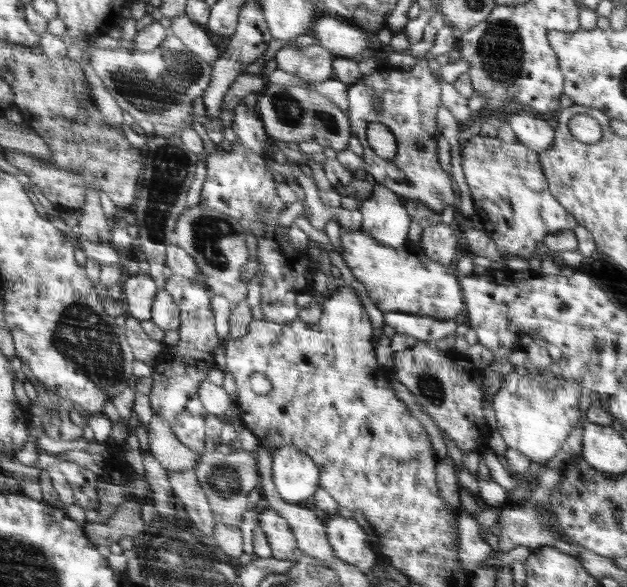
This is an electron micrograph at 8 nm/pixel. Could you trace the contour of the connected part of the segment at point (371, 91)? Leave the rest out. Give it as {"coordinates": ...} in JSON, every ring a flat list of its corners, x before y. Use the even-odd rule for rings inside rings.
{"coordinates":[[419,60,415,66,403,70,395,69,387,71,378,69,371,75,362,76,352,86,348,87,348,120,350,130,353,135,359,139,363,146,364,169,375,178,376,183,389,188,399,197,415,201,427,206,437,214,443,213,446,206,453,206,455,197,455,182,452,175,447,174,439,166,437,159,437,140,441,134,436,122,436,113,442,105,442,89,439,83,433,77,432,71,428,66,428,61],[377,100,383,104,383,109,376,111,374,101],[370,123,382,123,389,128,397,140,397,153,392,158,379,157,368,144,366,131]]}

